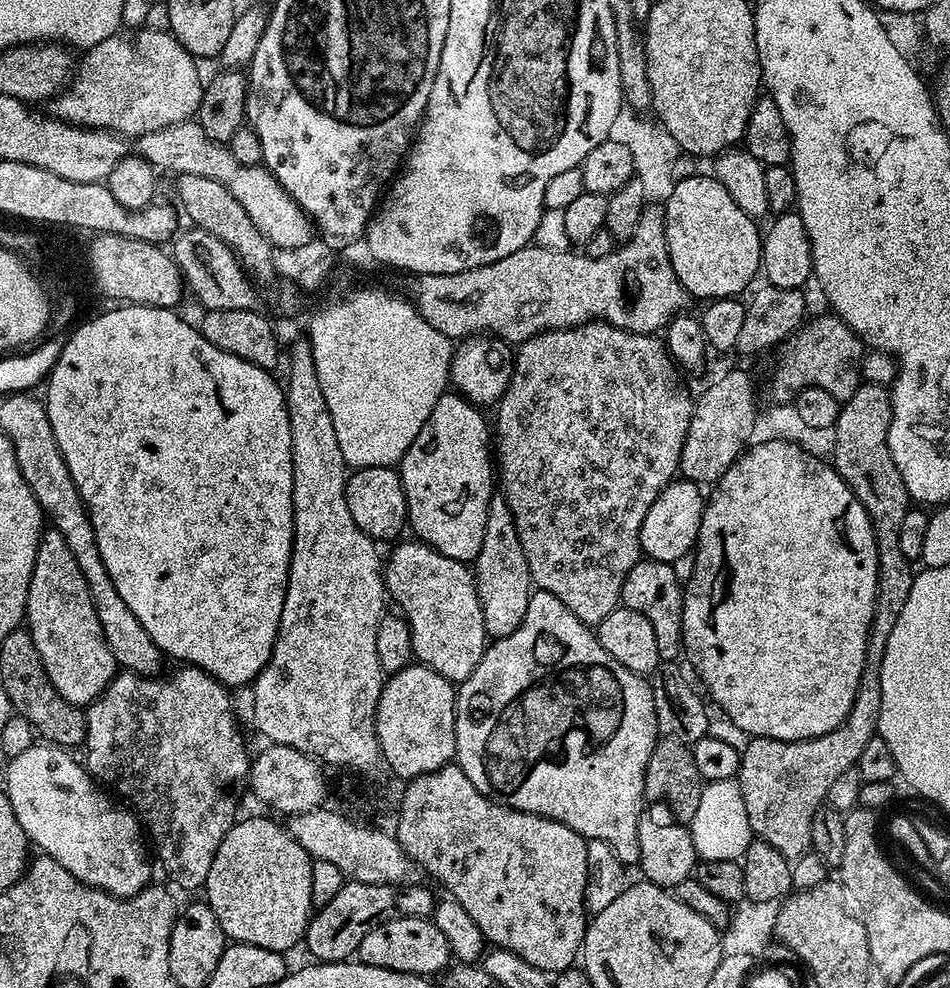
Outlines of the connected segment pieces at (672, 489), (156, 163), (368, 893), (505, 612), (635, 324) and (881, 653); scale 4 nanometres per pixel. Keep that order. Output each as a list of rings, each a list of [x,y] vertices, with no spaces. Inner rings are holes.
[[[677,478],[654,498],[650,510],[646,514],[646,522],[642,522],[640,531],[640,551],[649,560],[657,560],[663,564],[675,565],[684,555],[691,553],[696,547],[698,530],[702,522],[705,493],[701,485],[693,480]]]
[[[183,120],[162,130],[154,130],[150,134],[139,137],[135,141],[135,151],[157,170],[165,168],[168,172],[176,172],[177,177],[201,176],[210,178],[214,182],[222,182],[242,202],[242,210],[250,214],[250,222],[262,230],[264,237],[277,249],[304,248],[314,240],[314,225],[307,213],[298,206],[286,190],[263,166],[242,166],[230,154],[230,150],[216,140],[206,138],[202,126],[195,120]]]
[[[348,880],[326,902],[326,906],[316,908],[312,919],[308,922],[308,931],[304,933],[303,943],[308,944],[311,959],[325,964],[348,962],[356,956],[358,946],[362,946],[362,938],[387,920],[394,918],[428,918],[432,912],[432,892],[419,884],[371,884]]]
[[[493,495],[488,504],[486,534],[482,538],[482,550],[474,561],[474,575],[482,606],[484,629],[489,637],[499,638],[514,634],[522,618],[526,618],[526,606],[532,597],[534,585],[528,572],[526,554],[522,554],[522,546],[518,542],[514,514],[510,514],[510,506],[504,501],[503,495]]]
[[[653,202],[645,203],[644,209],[642,210],[642,218],[638,218],[638,226],[632,231],[631,236],[619,246],[614,247],[612,252],[606,254],[606,256],[602,258],[590,258],[576,250],[559,252],[558,250],[546,250],[545,248],[529,246],[522,250],[514,250],[514,254],[506,254],[506,258],[502,258],[498,262],[483,264],[477,268],[471,268],[471,270],[462,270],[458,274],[413,275],[411,280],[412,285],[409,286],[409,293],[407,292],[407,295],[410,297],[412,305],[418,310],[418,314],[422,314],[422,318],[426,318],[426,322],[430,326],[434,326],[434,330],[438,330],[442,335],[447,336],[448,339],[453,342],[459,342],[469,336],[487,334],[503,340],[504,343],[509,346],[519,346],[527,342],[530,338],[534,338],[538,332],[551,332],[558,328],[576,328],[580,324],[599,320],[603,321],[605,324],[612,324],[616,328],[621,328],[627,332],[651,336],[667,328],[668,323],[676,316],[681,315],[681,313],[687,309],[684,307],[690,303],[688,292],[682,286],[682,282],[678,282],[678,274],[674,274],[674,266],[670,262],[670,254],[666,248],[664,209],[659,203]]]
[[[861,382],[858,390],[854,390],[854,394],[850,394],[850,398],[840,405],[840,413],[834,427],[836,437],[832,440],[832,456],[830,455],[831,463],[837,474],[846,482],[846,486],[850,486],[854,498],[858,498],[858,502],[862,502],[866,514],[870,518],[878,554],[876,605],[872,615],[870,634],[867,638],[866,662],[862,662],[862,678],[858,682],[858,690],[854,694],[854,706],[850,706],[850,714],[846,714],[846,718],[838,727],[818,738],[779,740],[778,738],[754,736],[749,739],[740,754],[738,783],[753,837],[770,842],[770,846],[774,846],[774,850],[778,850],[778,854],[782,854],[793,862],[811,849],[810,826],[814,822],[814,814],[825,803],[827,791],[833,785],[833,781],[846,770],[855,768],[858,758],[862,758],[862,749],[866,747],[866,742],[870,742],[870,738],[878,735],[876,730],[878,714],[882,710],[882,678],[880,677],[882,659],[885,657],[886,643],[889,641],[890,633],[894,630],[894,622],[898,622],[898,614],[902,614],[902,609],[906,606],[906,597],[910,595],[914,568],[906,558],[906,554],[902,554],[902,545],[898,538],[902,522],[910,507],[910,497],[906,490],[906,482],[902,482],[902,474],[898,474],[898,466],[894,466],[894,458],[890,454],[888,435],[891,421],[891,391],[883,384]]]

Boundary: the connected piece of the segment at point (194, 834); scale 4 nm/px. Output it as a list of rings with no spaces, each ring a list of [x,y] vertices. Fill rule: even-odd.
[[[180,666],[177,669],[173,676],[167,676],[167,674],[139,676],[133,672],[117,671],[116,677],[108,683],[104,693],[94,703],[87,705],[86,738],[82,745],[83,752],[85,752],[84,756],[82,755],[82,760],[93,780],[107,786],[117,797],[125,796],[129,800],[127,803],[136,819],[140,821],[143,831],[154,849],[155,859],[158,864],[158,859],[160,859],[165,874],[180,888],[200,890],[203,889],[206,882],[206,874],[210,874],[210,862],[214,862],[214,854],[218,854],[218,846],[222,846],[222,838],[226,838],[226,834],[238,819],[236,791],[239,790],[240,784],[242,788],[248,779],[250,751],[248,752],[247,746],[244,745],[244,736],[240,733],[242,728],[233,712],[232,696],[229,689],[200,668]]]

